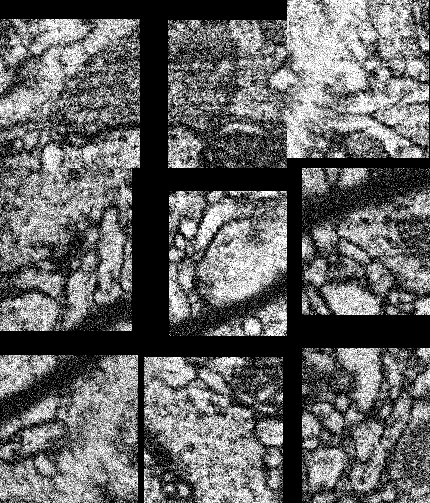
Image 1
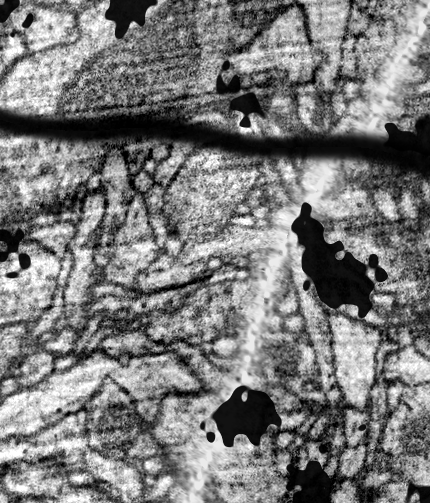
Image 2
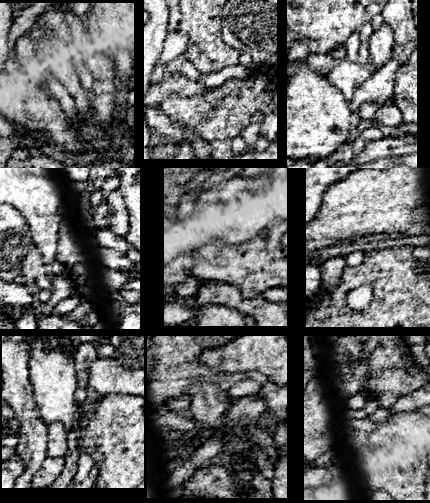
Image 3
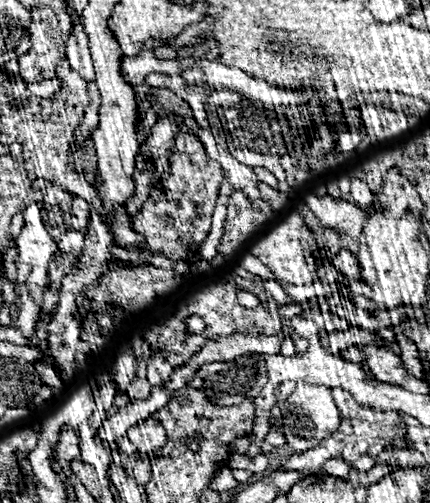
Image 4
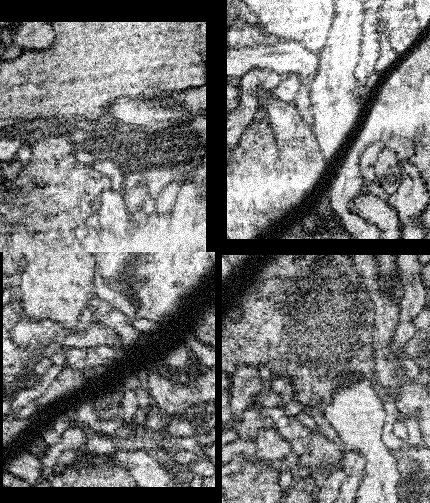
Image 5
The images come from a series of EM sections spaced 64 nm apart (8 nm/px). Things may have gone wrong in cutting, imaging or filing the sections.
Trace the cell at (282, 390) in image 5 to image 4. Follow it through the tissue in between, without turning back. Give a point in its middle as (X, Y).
(125, 365)

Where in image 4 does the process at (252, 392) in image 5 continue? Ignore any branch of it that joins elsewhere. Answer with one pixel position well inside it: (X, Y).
(158, 368)

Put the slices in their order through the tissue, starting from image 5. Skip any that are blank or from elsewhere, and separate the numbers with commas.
5, 4, 3, 2, 1

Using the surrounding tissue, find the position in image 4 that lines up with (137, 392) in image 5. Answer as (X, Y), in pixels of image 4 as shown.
(271, 417)

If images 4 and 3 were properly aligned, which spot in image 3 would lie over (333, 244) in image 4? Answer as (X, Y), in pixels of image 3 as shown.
(370, 94)

